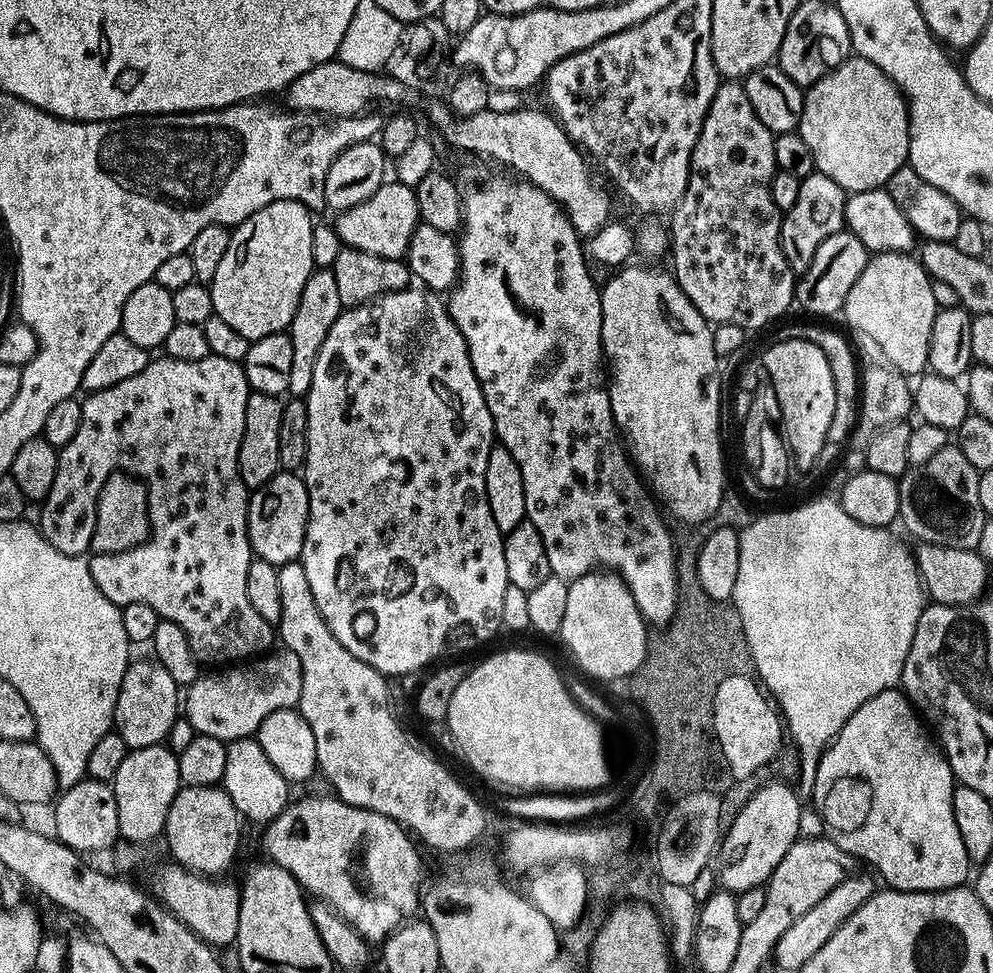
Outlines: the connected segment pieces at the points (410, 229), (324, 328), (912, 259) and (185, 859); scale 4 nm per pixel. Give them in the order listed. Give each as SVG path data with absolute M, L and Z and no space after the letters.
M386 182L369 200L349 208L346 219L348 219L347 247L395 260L404 260L407 257L412 235L422 222L415 188L399 182Z
M317 267L313 270L310 278L306 278L306 286L302 286L302 298L298 298L298 310L294 310L292 324L286 329L294 346L288 387L288 392L293 397L307 397L310 382L314 382L314 362L318 362L318 350L322 350L322 342L326 342L326 334L330 334L330 326L334 326L334 322L345 307L342 298L338 298L338 281L334 278L331 267Z
M878 252L869 259L850 294L846 294L842 309L849 326L882 350L885 360L909 378L919 377L928 368L930 330L934 330L938 311L932 282L915 255Z
M181 787L174 802L170 802L162 840L168 843L175 863L201 876L220 878L236 860L236 851L240 848L240 823L240 809L234 806L232 793L224 791L223 787Z

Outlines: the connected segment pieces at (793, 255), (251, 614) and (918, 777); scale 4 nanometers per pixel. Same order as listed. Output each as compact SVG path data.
M814 171L798 186L798 199L788 212L783 213L780 221L780 245L786 262L793 273L799 274L807 270L814 259L814 250L830 238L830 234L845 231L844 215L849 193L845 192L834 178L826 178L826 174Z
M208 355L198 362L182 362L171 358L149 359L146 370L142 374L134 374L134 378L126 378L126 382L118 382L118 386L110 386L101 392L93 392L85 395L82 400L82 426L78 426L78 434L70 438L70 442L59 449L58 470L54 474L54 486L50 486L47 496L44 497L40 508L40 520L38 527L50 542L62 554L67 556L84 556L87 548L92 544L92 531L96 528L96 499L100 491L105 491L108 476L111 472L126 472L129 476L135 476L148 489L148 526L150 535L137 548L128 548L125 552L112 552L109 556L91 557L90 567L92 577L117 606L123 606L130 602L146 602L146 606L154 606L154 610L160 615L161 620L169 620L182 626L186 630L190 650L194 650L197 660L204 666L228 666L233 662L248 662L253 658L259 658L269 651L274 644L273 625L267 624L250 606L250 598L246 595L246 570L250 570L250 562L254 559L252 547L248 541L248 498L249 489L244 487L240 471L238 470L238 450L242 446L242 430L246 426L246 402L248 401L248 379L243 367L237 361L218 358Z
M899 687L887 688L882 694L867 700L855 714L842 726L835 740L824 749L816 768L816 785L812 788L812 796L816 799L816 808L824 819L824 824L829 828L831 840L842 850L846 850L857 861L865 860L871 871L881 881L885 880L889 889L898 892L941 892L947 888L959 888L965 883L970 869L970 861L966 854L966 846L962 842L962 834L958 834L958 822L954 822L954 810L952 809L952 789L954 777L952 767L948 765L948 759L944 756L944 750L934 739L933 733L926 727L925 721L921 719L912 701L904 695Z

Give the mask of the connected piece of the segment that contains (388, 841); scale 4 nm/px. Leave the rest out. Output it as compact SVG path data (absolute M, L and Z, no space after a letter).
M305 795L303 799L293 799L282 814L268 821L263 829L264 837L260 840L268 855L265 857L271 863L285 868L309 897L316 896L312 898L319 898L330 905L363 940L387 940L401 924L417 915L422 904L420 856L412 845L413 837L398 821L365 808L350 806L335 795Z

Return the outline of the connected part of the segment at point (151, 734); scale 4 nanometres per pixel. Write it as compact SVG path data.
M133 659L122 678L118 702L114 710L114 731L128 744L129 749L164 744L170 726L178 719L178 685L167 670L155 659Z

